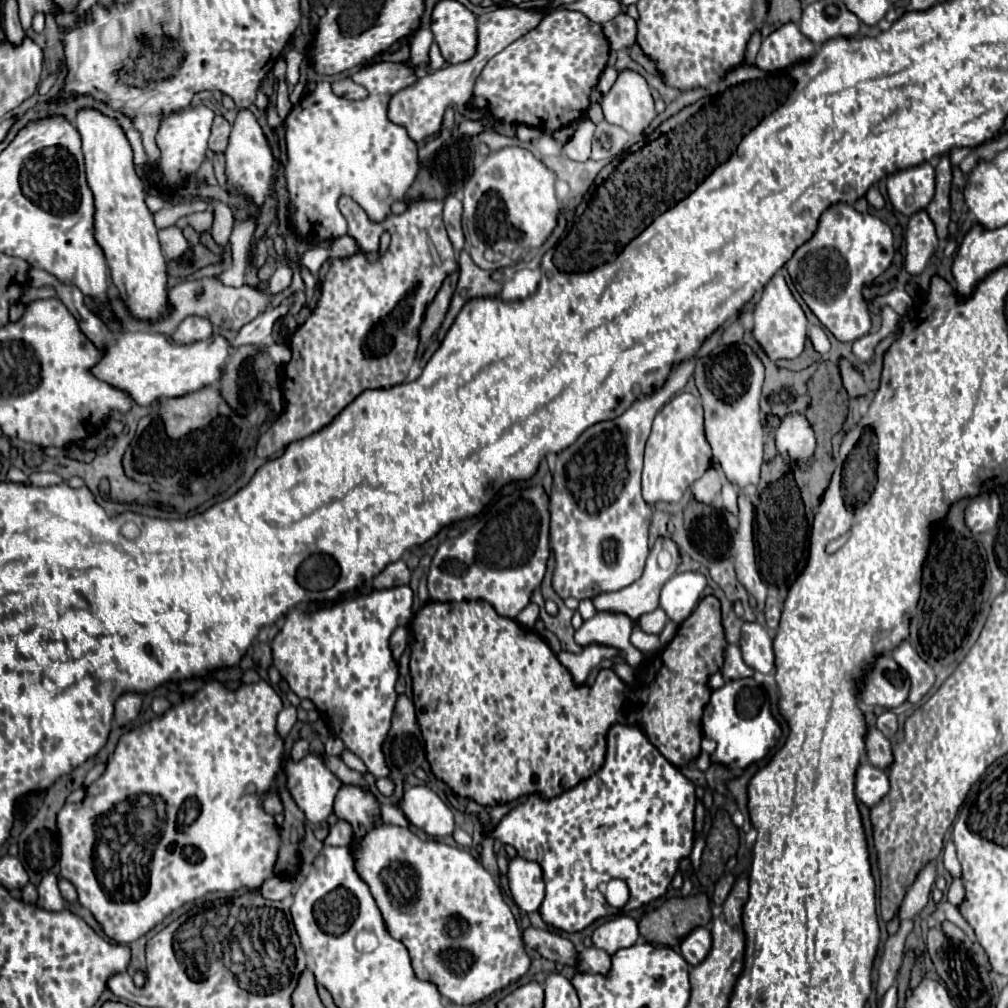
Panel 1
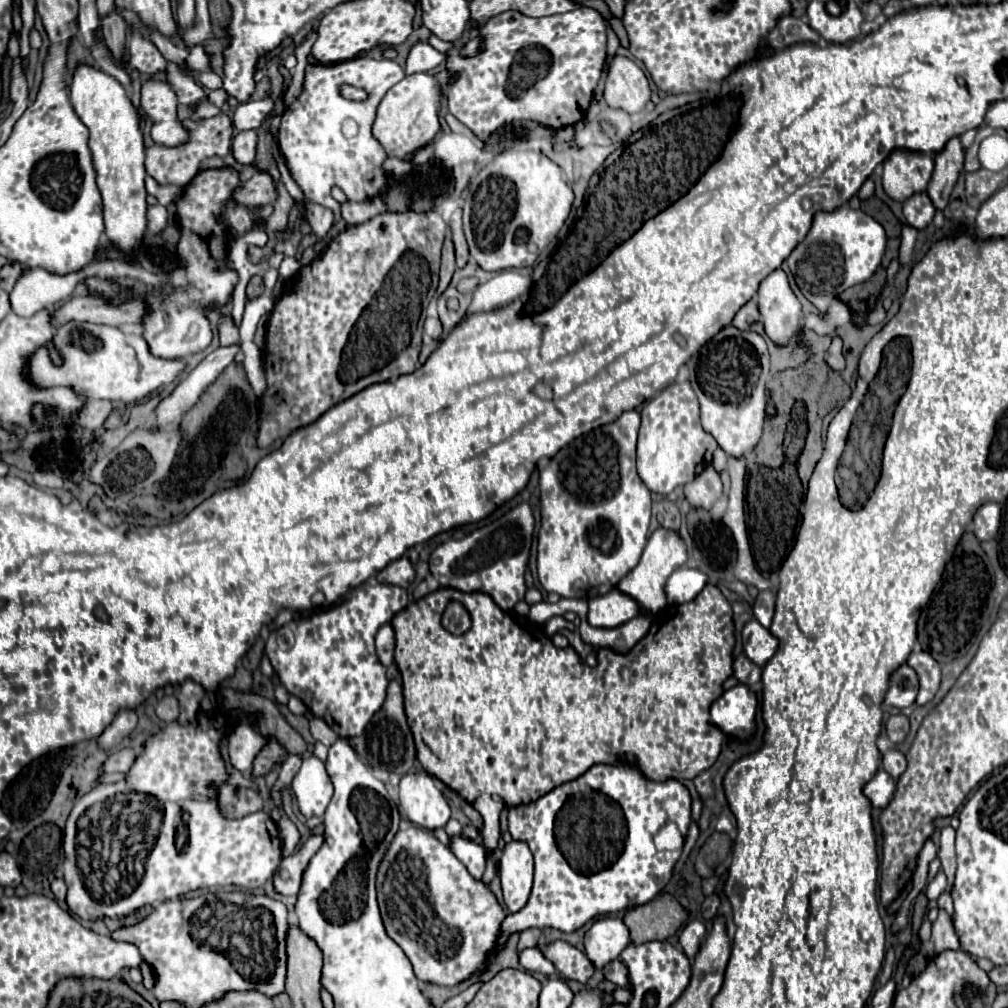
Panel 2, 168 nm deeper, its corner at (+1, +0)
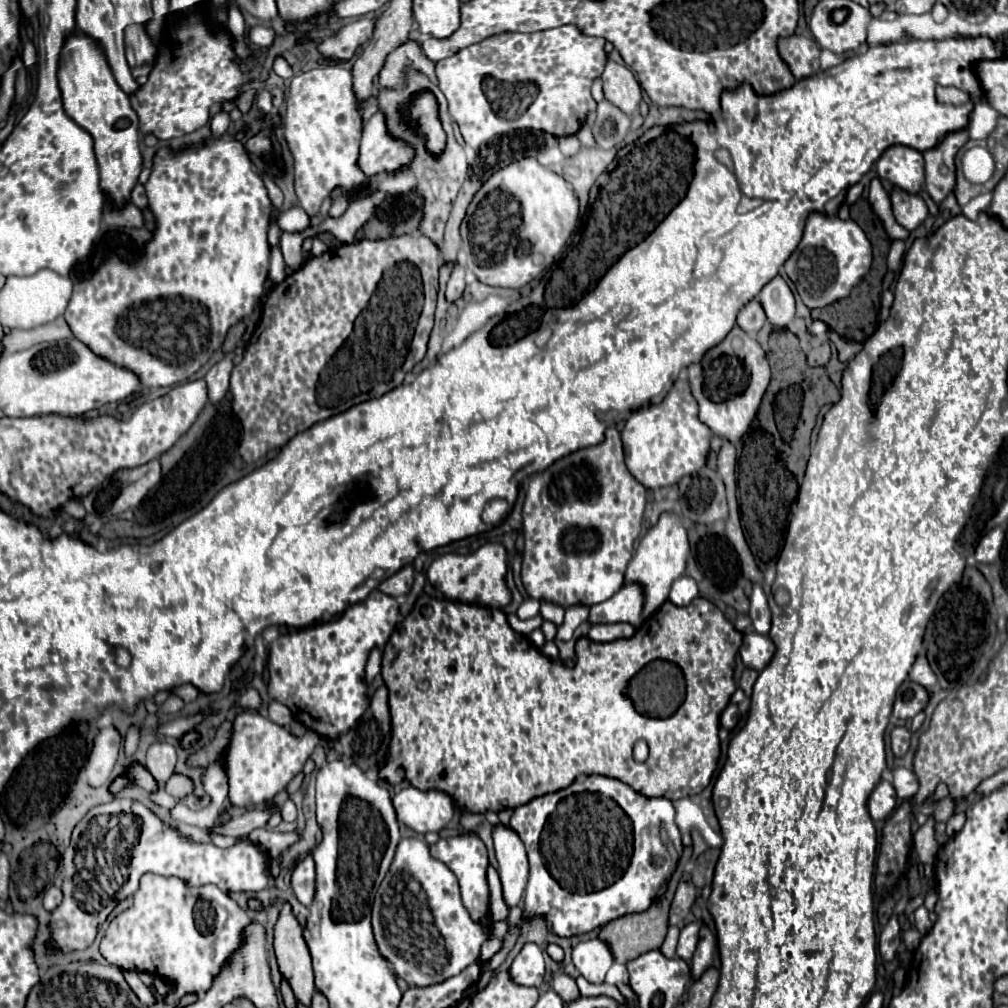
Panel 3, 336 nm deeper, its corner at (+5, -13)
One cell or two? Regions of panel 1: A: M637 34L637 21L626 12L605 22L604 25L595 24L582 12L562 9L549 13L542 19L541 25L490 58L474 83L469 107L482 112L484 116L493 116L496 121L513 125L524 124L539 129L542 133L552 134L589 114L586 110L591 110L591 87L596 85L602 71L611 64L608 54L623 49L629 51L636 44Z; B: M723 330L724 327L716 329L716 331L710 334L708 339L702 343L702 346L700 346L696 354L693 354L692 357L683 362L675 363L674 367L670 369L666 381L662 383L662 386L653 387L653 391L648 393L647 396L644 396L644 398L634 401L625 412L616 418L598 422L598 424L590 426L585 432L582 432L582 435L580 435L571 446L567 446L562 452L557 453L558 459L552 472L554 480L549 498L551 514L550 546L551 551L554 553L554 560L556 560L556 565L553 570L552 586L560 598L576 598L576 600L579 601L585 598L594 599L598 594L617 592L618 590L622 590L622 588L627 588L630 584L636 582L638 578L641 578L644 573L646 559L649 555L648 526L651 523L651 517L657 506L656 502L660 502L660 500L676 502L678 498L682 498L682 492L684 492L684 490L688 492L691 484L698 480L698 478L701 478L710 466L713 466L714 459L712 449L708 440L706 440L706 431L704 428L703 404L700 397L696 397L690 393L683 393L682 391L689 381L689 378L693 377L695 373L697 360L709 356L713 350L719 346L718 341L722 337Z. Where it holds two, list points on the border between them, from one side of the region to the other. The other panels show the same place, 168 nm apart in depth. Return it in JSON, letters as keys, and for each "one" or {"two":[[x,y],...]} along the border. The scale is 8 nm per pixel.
{"A":{"two":[[602,25],[602,32],[607,40],[610,52]]},"B":{"two":[[681,392],[674,395],[655,414],[644,446],[640,491],[643,498],[654,508]]}}

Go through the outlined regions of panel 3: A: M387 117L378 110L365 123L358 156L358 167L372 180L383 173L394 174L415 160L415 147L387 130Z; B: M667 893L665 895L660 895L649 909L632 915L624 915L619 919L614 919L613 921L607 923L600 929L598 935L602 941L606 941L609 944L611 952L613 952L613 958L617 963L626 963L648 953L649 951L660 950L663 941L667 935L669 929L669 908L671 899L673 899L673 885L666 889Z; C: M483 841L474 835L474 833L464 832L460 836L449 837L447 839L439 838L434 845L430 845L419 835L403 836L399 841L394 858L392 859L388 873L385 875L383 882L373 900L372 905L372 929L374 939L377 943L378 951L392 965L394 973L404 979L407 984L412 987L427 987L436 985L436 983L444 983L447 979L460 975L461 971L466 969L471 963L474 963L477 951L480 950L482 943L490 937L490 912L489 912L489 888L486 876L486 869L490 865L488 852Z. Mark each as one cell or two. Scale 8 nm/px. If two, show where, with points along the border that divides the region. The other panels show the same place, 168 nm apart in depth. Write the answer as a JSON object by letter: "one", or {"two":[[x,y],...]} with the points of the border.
{"A":"one","B":"one","C":{"two":[[430,846],[429,853],[440,860],[456,876],[462,904],[470,916],[489,928]]}}

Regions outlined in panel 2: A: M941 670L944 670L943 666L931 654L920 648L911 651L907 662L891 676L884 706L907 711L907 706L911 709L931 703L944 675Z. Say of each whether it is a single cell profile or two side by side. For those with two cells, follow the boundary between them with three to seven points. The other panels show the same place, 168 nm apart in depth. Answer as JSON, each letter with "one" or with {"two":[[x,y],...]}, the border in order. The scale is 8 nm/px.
{"A":{"two":[[906,662],[916,674],[919,683],[915,705]]}}

